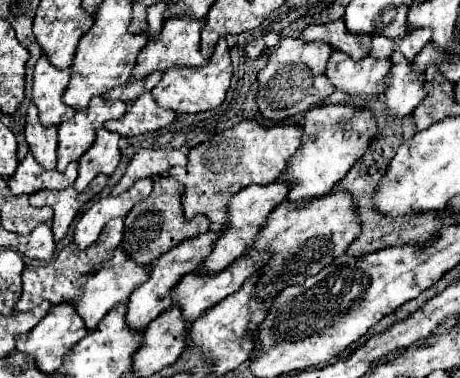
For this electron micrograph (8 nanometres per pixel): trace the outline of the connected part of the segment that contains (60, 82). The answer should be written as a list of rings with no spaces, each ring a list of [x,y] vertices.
[[[47,55],[35,65],[33,71],[33,103],[39,109],[39,119],[43,125],[59,125],[61,121],[69,121],[77,111],[63,103],[63,93],[71,79],[71,67],[59,69],[55,67]]]

